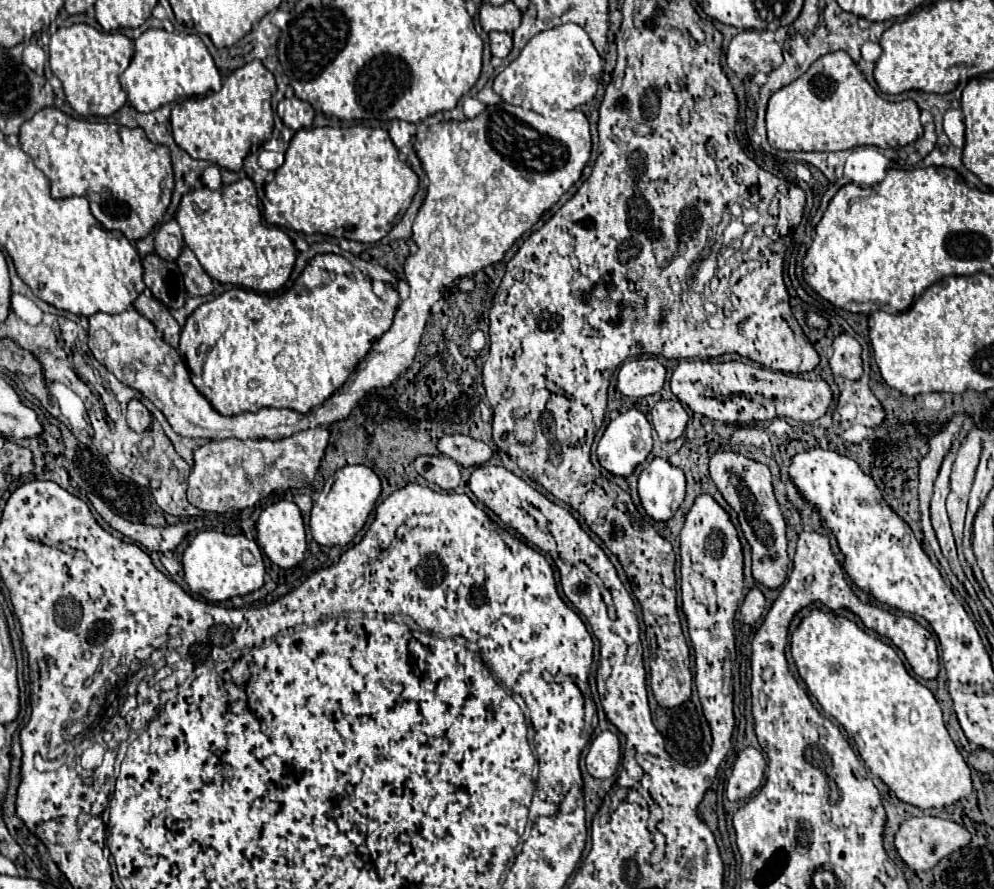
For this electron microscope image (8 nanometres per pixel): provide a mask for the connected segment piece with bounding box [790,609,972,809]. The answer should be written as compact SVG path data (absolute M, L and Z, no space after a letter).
M812 609L794 629L790 651L800 677L808 685L808 691L816 697L822 709L846 729L866 767L880 777L900 801L920 809L940 809L972 793L970 767L958 753L944 727L938 701L928 687L924 687L906 671L890 643L868 635L852 619L832 611Z

